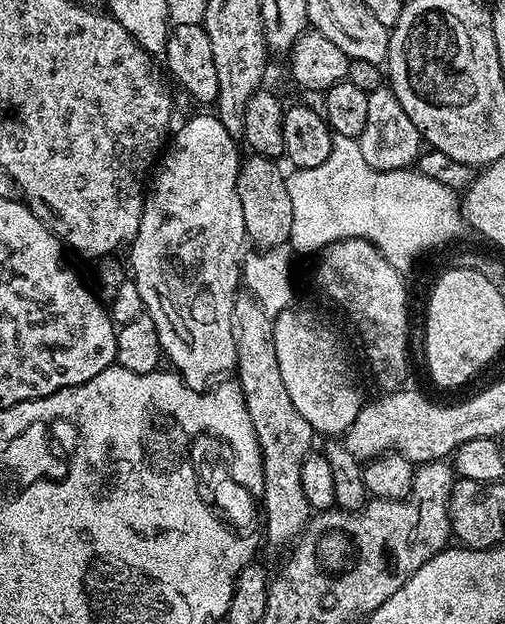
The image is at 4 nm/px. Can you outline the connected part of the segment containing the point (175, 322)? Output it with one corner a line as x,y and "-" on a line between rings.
209,111
197,112
201,113
195,114
190,121
183,122
181,130
178,133
176,130
172,134
171,145
173,141
173,150
169,154
166,152
160,158
159,168
156,170
156,173
158,172
157,178
155,178
155,173
145,195
145,205
141,209
141,218
139,219
139,231
133,236
127,252
129,252
129,265
133,268
131,279
139,287
139,299
143,299
143,303
145,304
144,312
155,323
155,331
159,335
159,343
161,344
164,360
166,362
170,361
173,364
170,366
176,372
180,373
181,378
191,388
204,390
214,379
225,375
220,375
220,373
225,373
228,369
230,372
237,363
235,340
231,329
232,307
234,298
239,293
239,286
242,284
242,258
243,250
246,248
244,245
247,245
247,238
245,235
245,224
243,223
243,207
239,203
239,191
237,190
237,172
241,169
241,162
243,160
241,155
237,155
237,143
230,136
227,129
223,127
223,123
220,122
220,119
216,115

